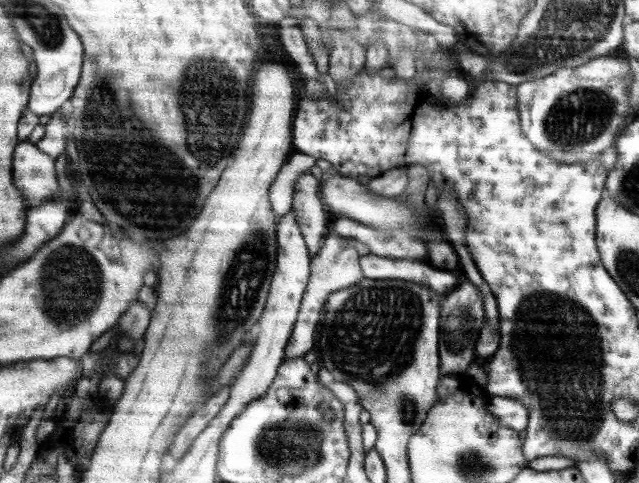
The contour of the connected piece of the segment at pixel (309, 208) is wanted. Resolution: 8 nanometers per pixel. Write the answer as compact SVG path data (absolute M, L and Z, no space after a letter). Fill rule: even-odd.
M305 170L301 177L297 177L292 204L311 260L321 250L325 237L332 234L333 218L323 210L319 187L320 180L317 180L310 170Z

